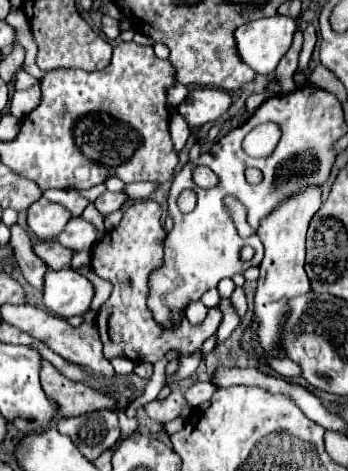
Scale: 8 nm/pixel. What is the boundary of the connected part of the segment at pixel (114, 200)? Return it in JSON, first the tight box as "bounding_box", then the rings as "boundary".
{"bounding_box":[94,191,126,217],"boundary":[[[106,191],[104,195],[100,195],[100,197],[94,201],[96,209],[98,209],[104,217],[110,215],[110,213],[114,213],[114,211],[118,211],[124,203],[126,203],[126,195],[124,195],[124,193],[110,193],[110,191]]]}

